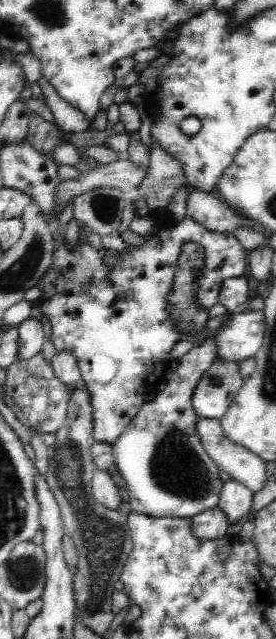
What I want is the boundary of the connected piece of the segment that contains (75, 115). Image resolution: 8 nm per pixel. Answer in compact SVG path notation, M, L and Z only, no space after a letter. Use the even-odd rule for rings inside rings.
M43 75L37 81L41 88L41 96L50 107L56 125L63 133L82 133L93 125L93 122L90 122L83 112L73 107L73 105L69 105Z

